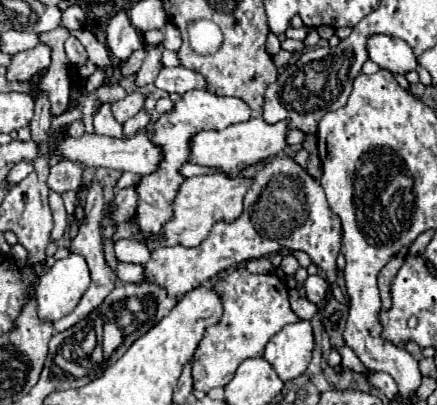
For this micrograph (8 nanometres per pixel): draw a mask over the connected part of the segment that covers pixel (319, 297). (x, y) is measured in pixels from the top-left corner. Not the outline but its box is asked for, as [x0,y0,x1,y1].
[304,274,328,304]

